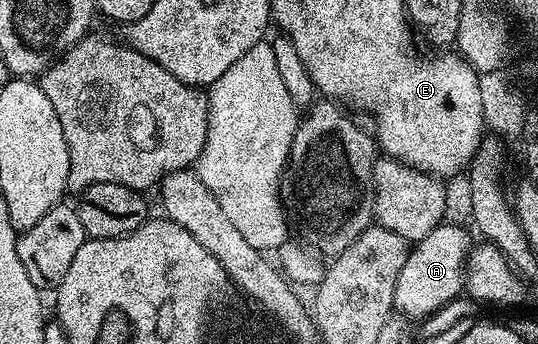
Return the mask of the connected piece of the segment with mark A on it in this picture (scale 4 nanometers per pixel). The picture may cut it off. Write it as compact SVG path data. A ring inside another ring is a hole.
M444 221L433 229L433 233L429 233L408 250L405 265L401 267L401 277L397 277L396 312L412 321L422 321L434 314L439 307L460 298L465 287L465 264L473 246L472 232L467 232L465 228L467 227Z

